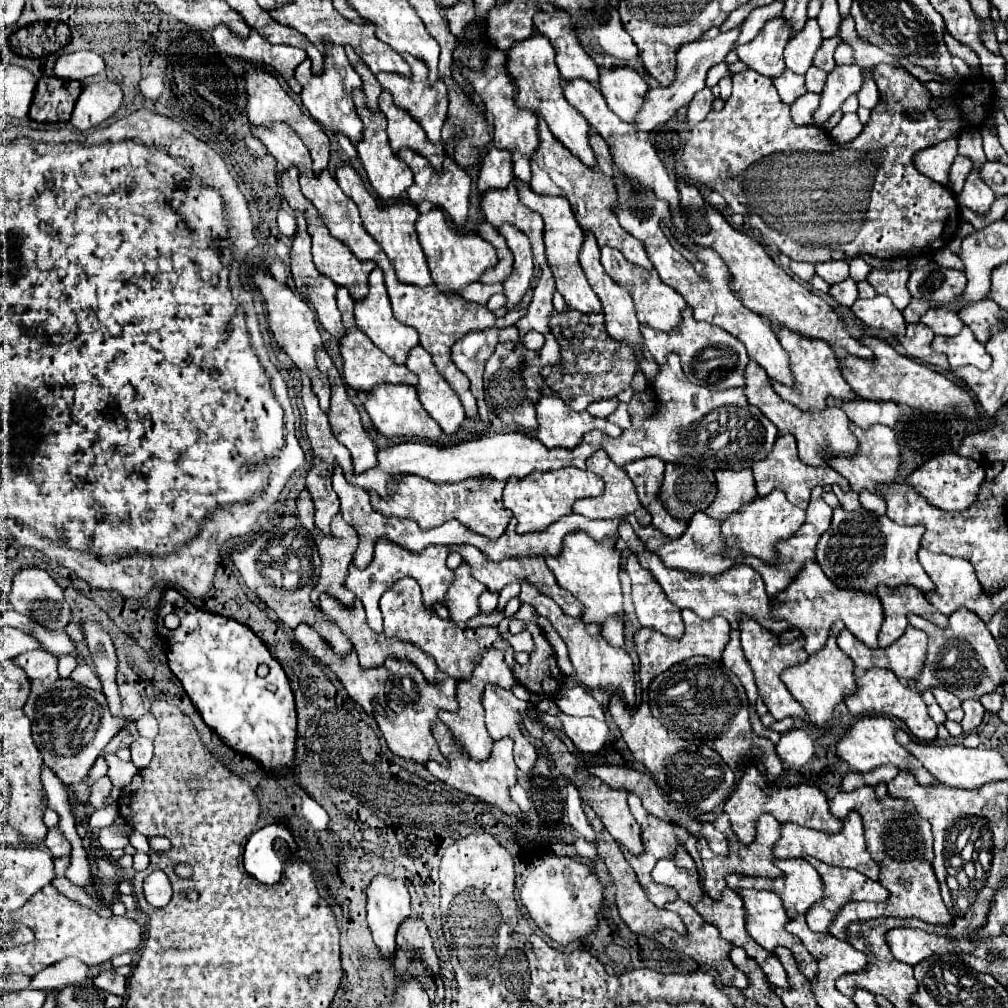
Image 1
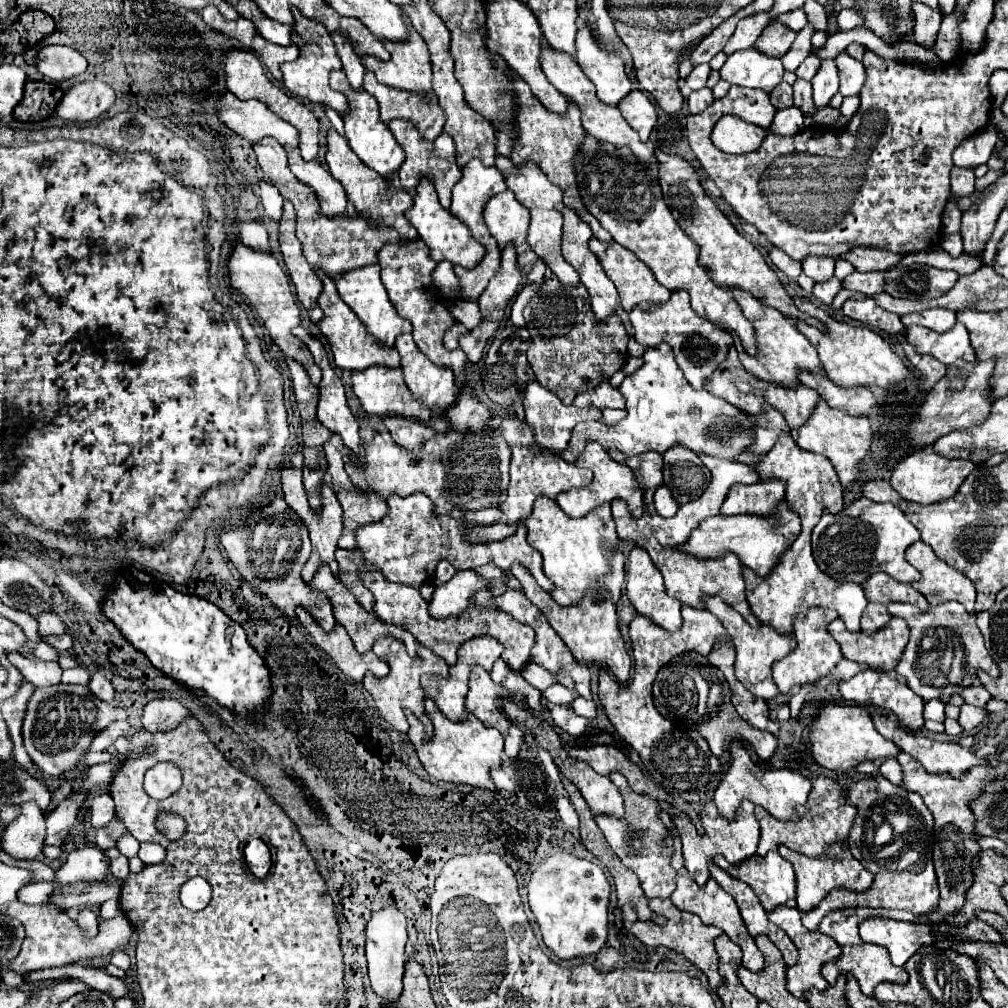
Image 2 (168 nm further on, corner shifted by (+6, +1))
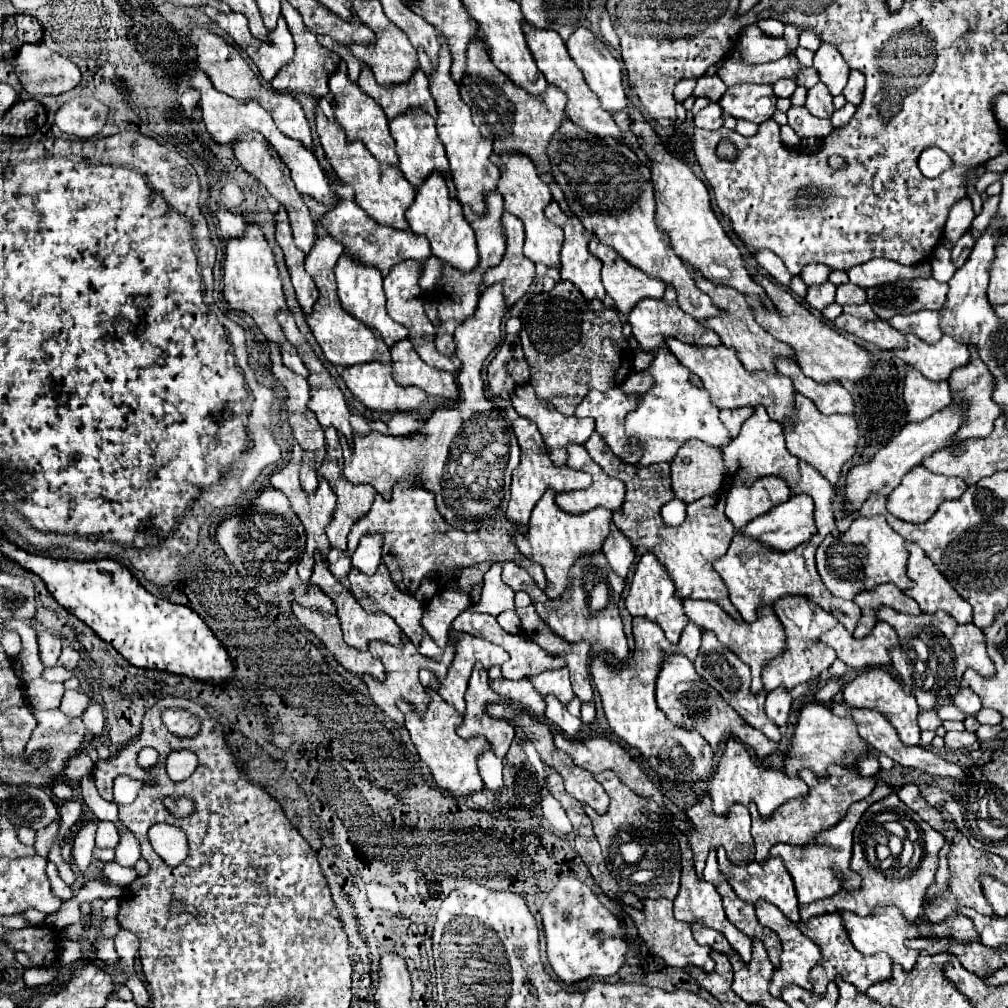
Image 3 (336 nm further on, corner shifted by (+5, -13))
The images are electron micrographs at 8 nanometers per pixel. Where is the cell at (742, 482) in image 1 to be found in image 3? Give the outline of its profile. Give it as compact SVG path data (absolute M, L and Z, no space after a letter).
M594 432L590 440L584 444L588 454L606 470L606 472L620 472L618 478L626 486L626 500L624 506L614 512L614 524L616 528L632 542L634 548L644 546L648 552L652 552L658 562L666 568L670 574L674 586L676 586L676 596L680 600L686 598L698 598L698 600L710 600L722 606L738 624L742 624L742 616L734 608L734 604L728 598L728 588L714 570L714 560L722 558L728 550L730 536L734 536L734 526L724 514L724 504L726 504L726 490L718 490L710 496L704 496L696 504L688 506L686 522L678 528L670 528L662 522L660 518L660 508L674 498L672 488L670 488L670 464L652 464L650 468L634 468L630 464L620 464L610 448L606 448L602 436Z

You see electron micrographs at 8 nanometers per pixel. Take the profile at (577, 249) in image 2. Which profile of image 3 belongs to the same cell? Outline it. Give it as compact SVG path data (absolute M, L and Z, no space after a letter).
M552 202L546 208L546 216L548 216L548 220L552 220L554 224L558 224L564 230L564 246L562 246L562 252L560 252L560 264L562 264L560 276L562 276L562 280L568 280L576 288L580 288L580 292L582 292L582 296L586 300L606 302L606 290L602 288L602 282L600 282L602 262L596 256L592 256L590 250L588 250L588 242L592 238L590 232L586 232L586 228L582 228L582 224L580 224L580 220L576 216L566 216L556 202Z

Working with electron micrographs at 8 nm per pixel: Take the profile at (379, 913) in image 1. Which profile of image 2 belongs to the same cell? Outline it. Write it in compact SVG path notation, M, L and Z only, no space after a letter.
M389 906L373 914L373 918L367 924L367 946L365 948L367 948L371 988L381 998L383 1006L389 1006L389 1002L397 1002L401 994L401 978L405 972L405 942L407 942L405 916L395 906Z

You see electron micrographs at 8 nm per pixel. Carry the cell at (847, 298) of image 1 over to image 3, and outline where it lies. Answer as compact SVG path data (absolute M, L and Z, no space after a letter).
M830 282L808 288L808 294L806 294L806 302L816 310L824 310L826 306L830 306L834 302L834 298L836 298L836 286Z

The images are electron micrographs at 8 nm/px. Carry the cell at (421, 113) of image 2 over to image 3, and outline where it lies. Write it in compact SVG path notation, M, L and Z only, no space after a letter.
M364 66L358 86L364 94L374 98L374 102L384 110L388 120L394 120L396 116L402 116L412 108L422 108L426 114L438 120L434 98L428 92L428 80L420 68L418 72L414 72L414 80L410 80L410 84L398 84L398 88L382 88L374 80L372 72Z

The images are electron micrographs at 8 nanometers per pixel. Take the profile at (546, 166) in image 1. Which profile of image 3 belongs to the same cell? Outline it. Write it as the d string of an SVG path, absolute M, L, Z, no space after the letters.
M476 32L476 36L478 36L478 42L474 42L466 54L468 56L466 80L462 80L460 84L462 100L470 106L474 124L480 128L482 136L494 142L494 152L498 154L518 152L528 156L534 162L538 176L552 188L552 196L560 204L564 214L574 216L574 212L568 208L568 202L564 200L560 186L552 176L550 160L546 154L546 148L550 146L554 132L558 132L566 120L566 94L554 86L548 86L548 90L542 96L530 96L526 90L518 88L508 76L504 76L492 64L486 52L486 46L482 44L482 32Z

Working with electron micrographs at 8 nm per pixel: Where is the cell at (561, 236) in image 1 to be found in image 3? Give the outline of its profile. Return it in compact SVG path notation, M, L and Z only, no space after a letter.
M490 156L492 162L500 168L500 180L498 180L498 192L504 198L504 210L518 216L524 222L526 228L526 242L524 242L524 254L530 258L534 264L544 264L548 268L560 270L560 248L564 240L564 232L560 226L552 224L544 216L544 208L552 202L552 192L550 186L544 184L530 160L526 156Z

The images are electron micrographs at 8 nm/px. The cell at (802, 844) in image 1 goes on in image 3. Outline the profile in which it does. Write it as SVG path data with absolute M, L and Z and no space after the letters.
M830 768L830 776L826 782L820 782L812 772L800 772L800 778L808 784L808 796L802 800L790 800L786 802L778 812L774 812L774 818L762 820L754 804L750 804L750 814L752 814L752 838L756 844L756 862L764 864L770 856L770 848L776 846L778 842L792 844L792 846L808 846L814 844L814 836L822 830L828 830L836 826L848 812L848 808L866 798L872 788L874 788L874 778L864 778L852 768Z

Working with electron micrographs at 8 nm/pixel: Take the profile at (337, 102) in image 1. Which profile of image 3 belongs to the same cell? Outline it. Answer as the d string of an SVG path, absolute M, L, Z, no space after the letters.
M282 4L282 16L288 22L288 28L294 36L296 54L294 54L294 60L286 68L282 68L282 72L278 72L278 76L272 80L272 88L278 92L288 92L288 94L302 92L302 94L314 96L314 98L330 98L328 78L330 78L330 74L336 72L336 68L340 64L340 56L318 44L316 36L306 28L306 24L302 22L302 16L290 4Z

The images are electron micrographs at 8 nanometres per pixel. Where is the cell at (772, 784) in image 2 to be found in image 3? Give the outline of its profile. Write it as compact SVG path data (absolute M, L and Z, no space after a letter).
M730 738L726 742L726 750L718 762L716 772L712 774L712 778L708 782L708 790L710 790L712 808L716 814L724 816L730 810L730 806L734 806L734 804L748 806L750 802L754 802L764 820L770 818L784 802L788 802L792 798L802 798L808 794L808 786L800 778L788 778L786 774L782 774L778 770L770 770L770 768L762 768L762 766L754 764L748 750L744 748L744 744L734 738Z

